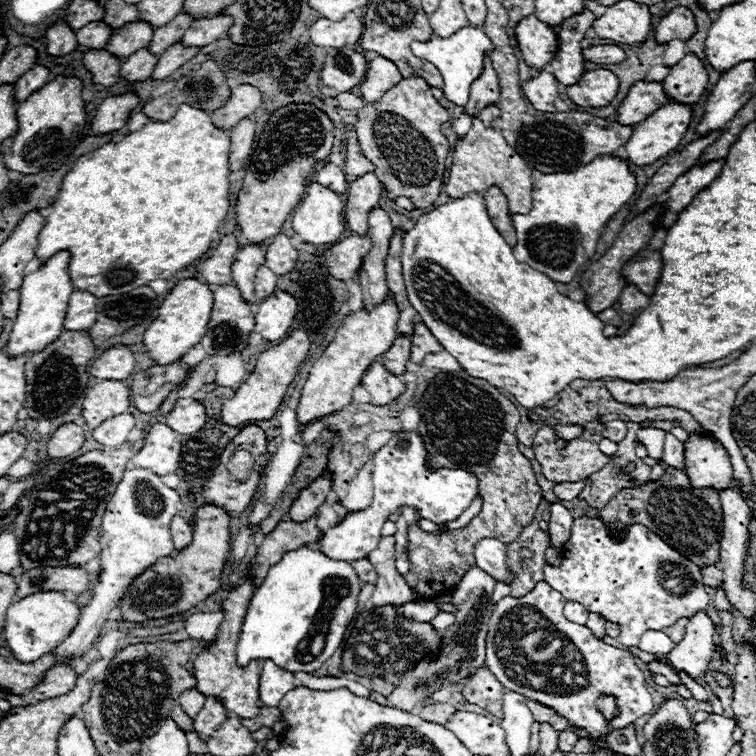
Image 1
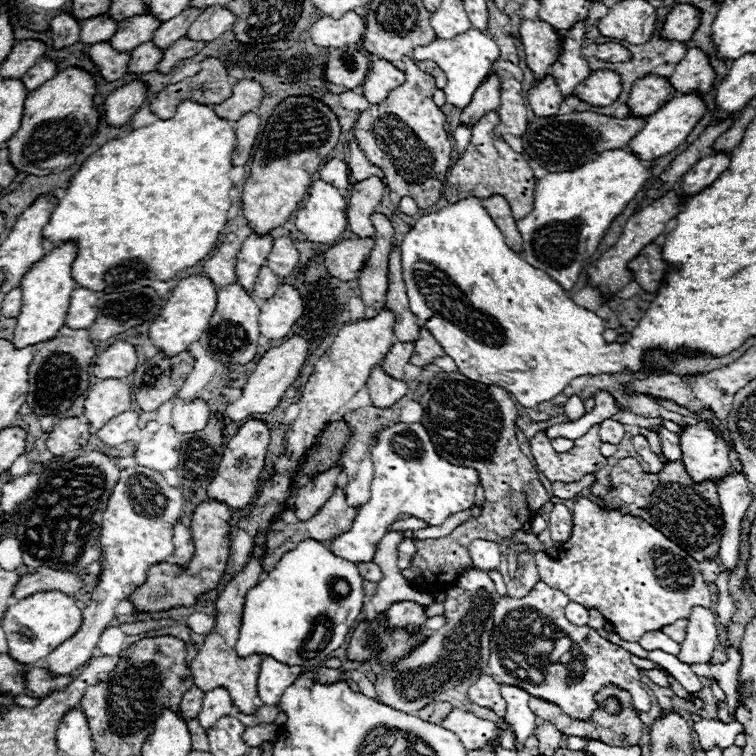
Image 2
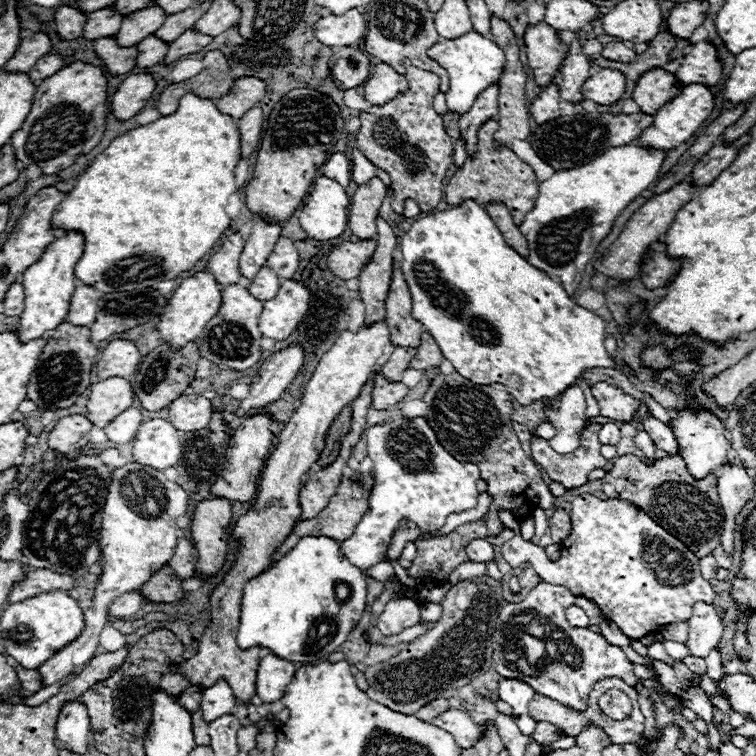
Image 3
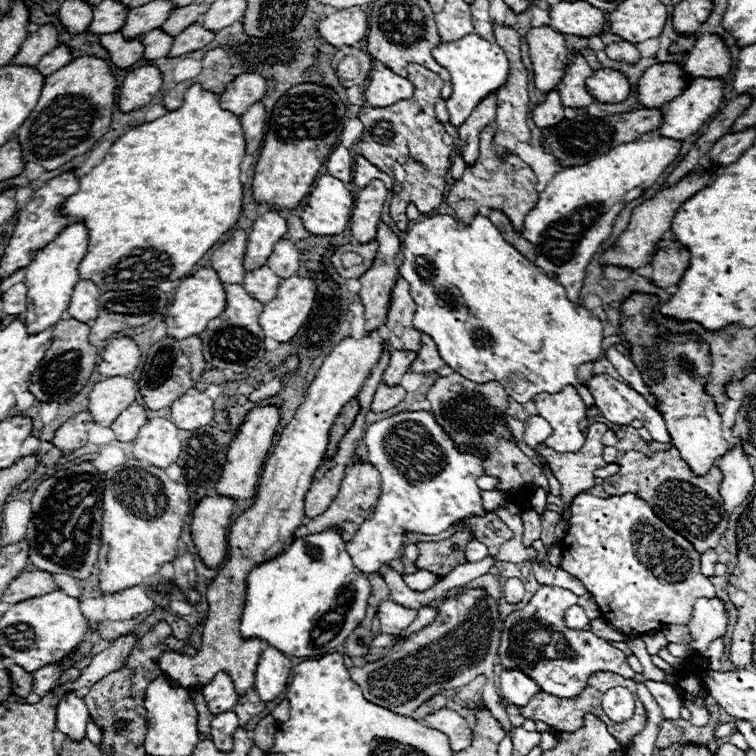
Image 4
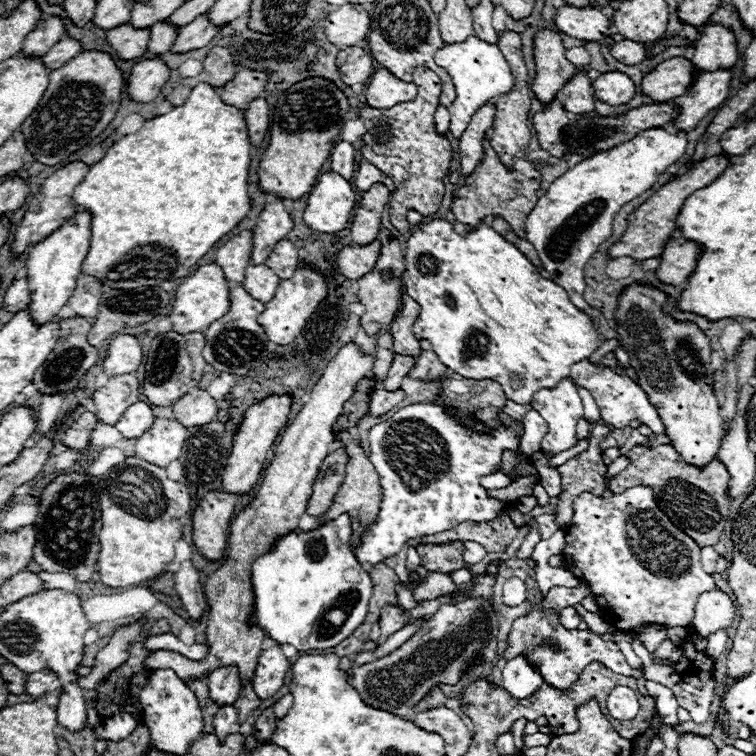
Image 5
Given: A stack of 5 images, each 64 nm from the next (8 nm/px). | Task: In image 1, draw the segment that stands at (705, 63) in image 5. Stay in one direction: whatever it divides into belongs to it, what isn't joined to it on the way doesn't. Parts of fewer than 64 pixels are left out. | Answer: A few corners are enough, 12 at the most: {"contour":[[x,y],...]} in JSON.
{"contour":[[686,54],[662,80],[672,102],[694,104],[708,74]]}

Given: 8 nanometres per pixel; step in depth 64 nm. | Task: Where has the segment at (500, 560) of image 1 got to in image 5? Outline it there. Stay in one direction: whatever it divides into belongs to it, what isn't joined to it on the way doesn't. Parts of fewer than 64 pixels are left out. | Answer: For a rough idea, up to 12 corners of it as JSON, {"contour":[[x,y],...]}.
{"contour":[[464,542],[464,562],[468,566],[486,558],[482,544]]}

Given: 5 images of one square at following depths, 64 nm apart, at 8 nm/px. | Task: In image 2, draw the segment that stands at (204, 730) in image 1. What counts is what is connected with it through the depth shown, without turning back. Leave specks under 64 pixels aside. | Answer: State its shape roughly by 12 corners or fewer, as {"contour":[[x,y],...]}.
{"contour":[[228,690],[206,692],[198,722],[210,730],[216,720],[232,714]]}

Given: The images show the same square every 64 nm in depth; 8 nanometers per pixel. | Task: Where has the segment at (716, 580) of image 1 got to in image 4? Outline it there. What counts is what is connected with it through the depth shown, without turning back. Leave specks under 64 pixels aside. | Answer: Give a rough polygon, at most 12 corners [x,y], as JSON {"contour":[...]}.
{"contour":[[714,550],[702,554],[702,574],[714,576],[718,556]]}

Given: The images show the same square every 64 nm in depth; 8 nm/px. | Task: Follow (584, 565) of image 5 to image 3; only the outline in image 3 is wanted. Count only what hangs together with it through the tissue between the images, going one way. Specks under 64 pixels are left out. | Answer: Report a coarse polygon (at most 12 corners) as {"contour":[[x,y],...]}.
{"contour":[[580,494],[549,560],[516,568],[592,600],[638,640],[714,602],[698,558],[642,510]]}

